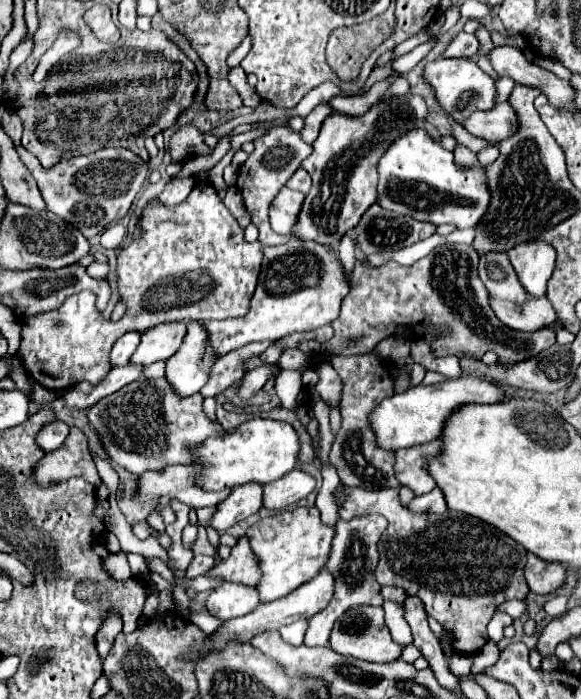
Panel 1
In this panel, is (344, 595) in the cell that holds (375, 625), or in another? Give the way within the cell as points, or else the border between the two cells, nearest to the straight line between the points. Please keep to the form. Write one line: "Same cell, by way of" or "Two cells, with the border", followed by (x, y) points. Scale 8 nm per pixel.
Two cells, with the border (330, 647), (330, 635), (334, 623), (336, 622), (336, 619), (339, 619), (348, 609), (360, 605), (382, 606)

